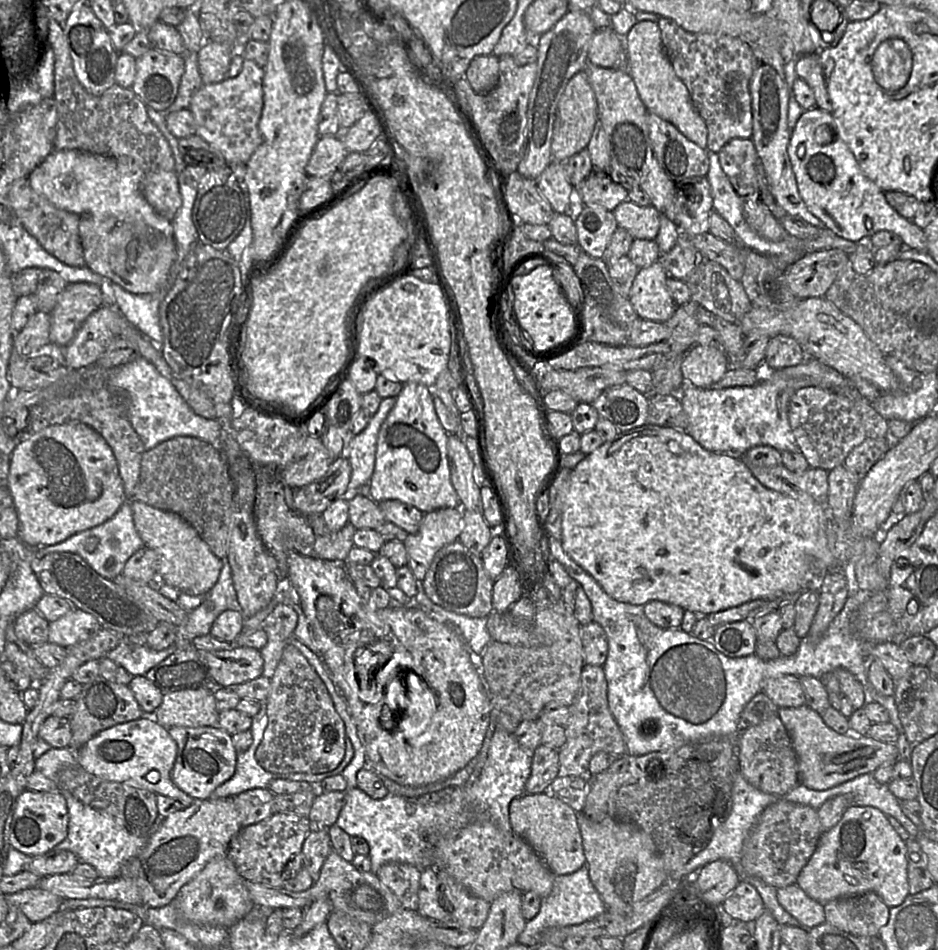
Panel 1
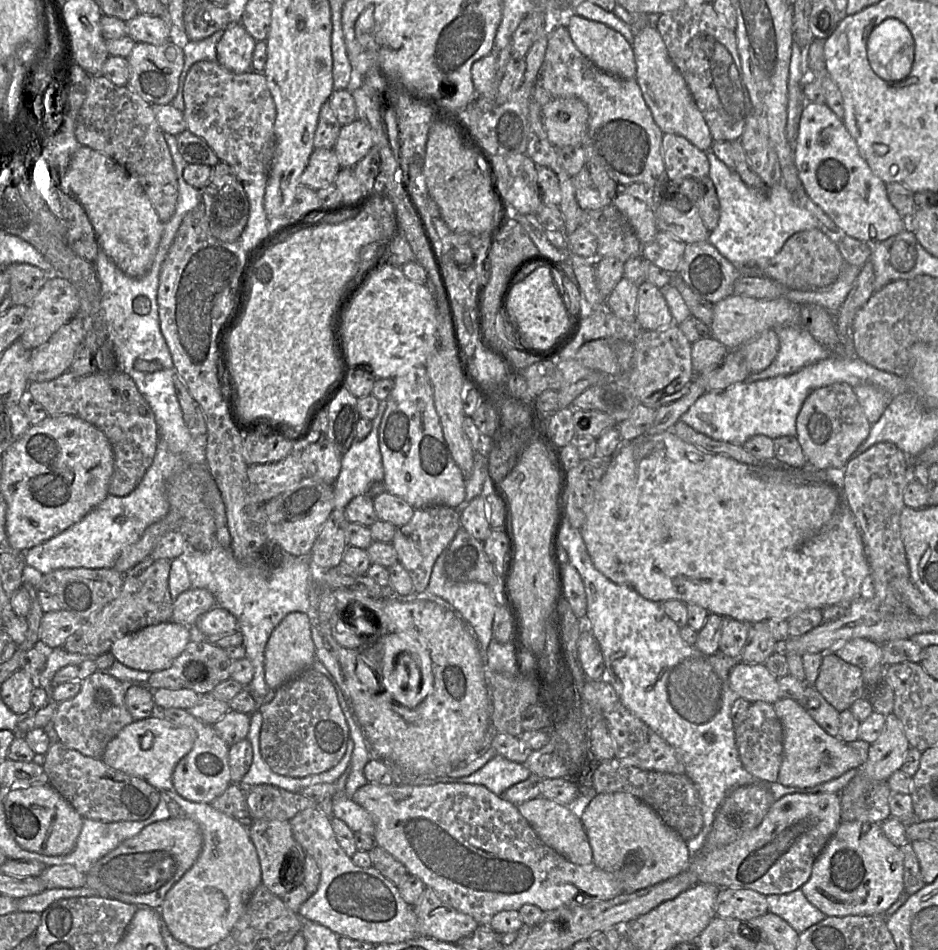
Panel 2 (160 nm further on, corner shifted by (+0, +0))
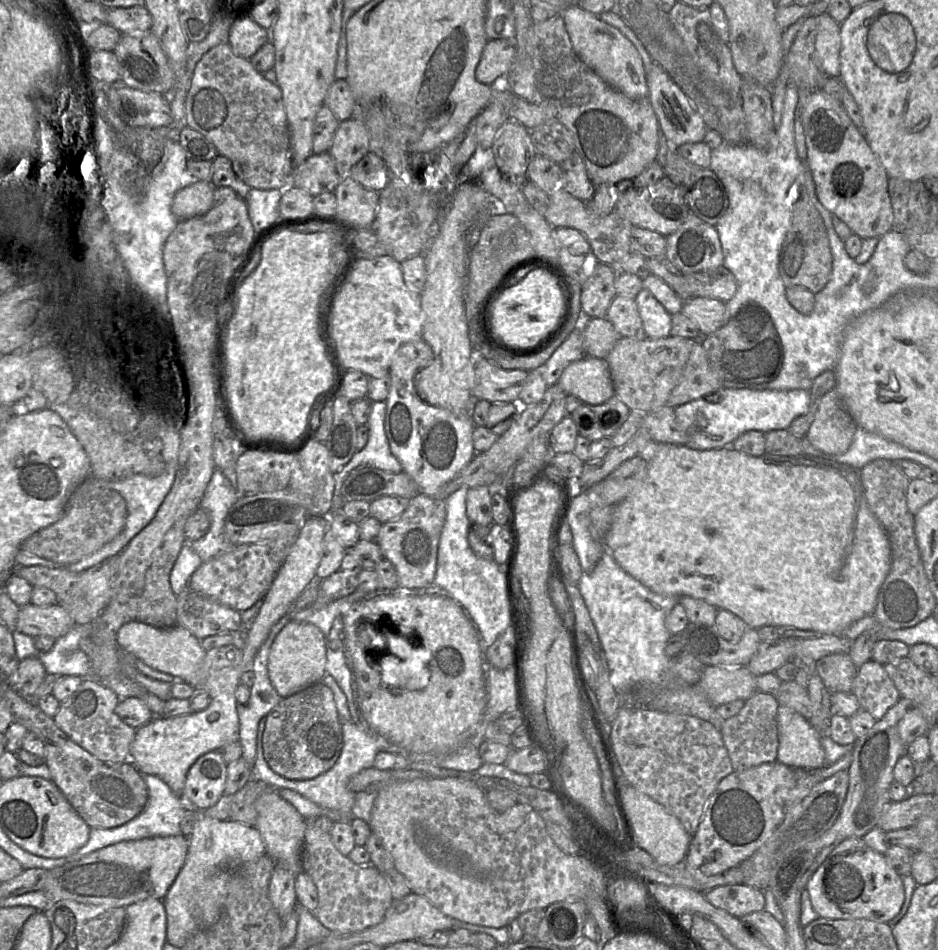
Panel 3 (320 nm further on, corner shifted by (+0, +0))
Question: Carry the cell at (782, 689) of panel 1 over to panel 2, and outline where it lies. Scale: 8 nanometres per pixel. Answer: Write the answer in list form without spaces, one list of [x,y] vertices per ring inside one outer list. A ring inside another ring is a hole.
[[[738,662],[729,672],[729,686],[750,703],[774,704],[780,699],[778,678],[764,664]]]

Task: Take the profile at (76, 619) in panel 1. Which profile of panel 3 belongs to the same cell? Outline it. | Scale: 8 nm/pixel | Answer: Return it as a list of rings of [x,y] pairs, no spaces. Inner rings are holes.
[[[30,602],[20,607],[16,630],[33,638],[47,635],[58,639],[74,624],[66,609],[58,603],[37,606]]]

